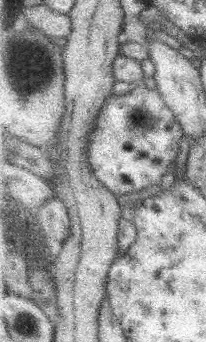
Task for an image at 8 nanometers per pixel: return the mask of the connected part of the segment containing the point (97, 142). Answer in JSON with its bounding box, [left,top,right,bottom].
[89,83,186,195]

